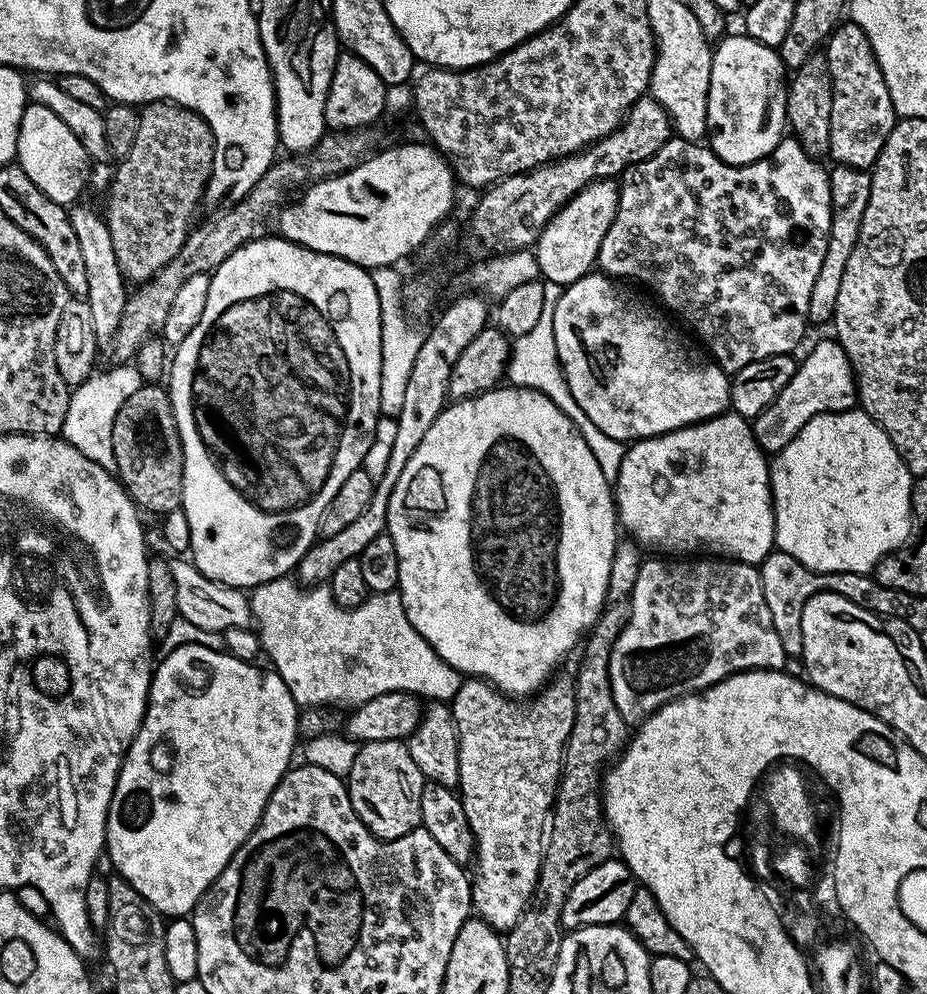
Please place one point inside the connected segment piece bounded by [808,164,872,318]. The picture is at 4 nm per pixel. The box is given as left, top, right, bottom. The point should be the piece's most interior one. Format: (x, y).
(849, 187)

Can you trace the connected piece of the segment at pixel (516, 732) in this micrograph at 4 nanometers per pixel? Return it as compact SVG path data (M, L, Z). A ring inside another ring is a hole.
M553 675L531 698L513 698L487 680L468 678L450 702L456 732L460 735L458 792L464 801L466 822L470 822L470 830L476 839L476 876L474 872L471 877L472 907L479 919L501 934L507 934L518 923L536 892L544 861L546 825L564 765L564 747L570 738L570 730L574 730L576 682L571 675L560 675Z

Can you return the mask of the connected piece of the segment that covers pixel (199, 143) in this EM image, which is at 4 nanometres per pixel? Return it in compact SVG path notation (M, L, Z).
M159 100L143 105L139 114L138 135L127 156L117 163L120 165L108 188L106 211L110 239L114 241L114 255L118 258L118 270L122 270L125 281L136 286L158 274L158 270L162 270L162 266L166 266L166 262L170 262L170 258L182 250L182 242L186 242L197 219L196 207L201 207L204 189L212 177L214 158L214 134L208 123L194 110Z

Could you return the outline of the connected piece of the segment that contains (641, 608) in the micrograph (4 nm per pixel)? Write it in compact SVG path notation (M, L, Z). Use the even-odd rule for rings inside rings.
M652 558L645 559L638 570L638 582L634 582L634 590L628 605L628 621L618 634L614 646L610 650L610 690L614 690L614 703L618 706L618 714L629 726L639 726L649 714L672 700L682 696L690 696L694 692L702 692L713 688L728 676L736 672L751 672L758 668L780 670L785 667L786 653L782 646L782 638L778 638L778 630L774 630L774 622L770 619L770 610L766 606L766 598L760 585L760 570L755 564L743 564L737 560L723 558Z

